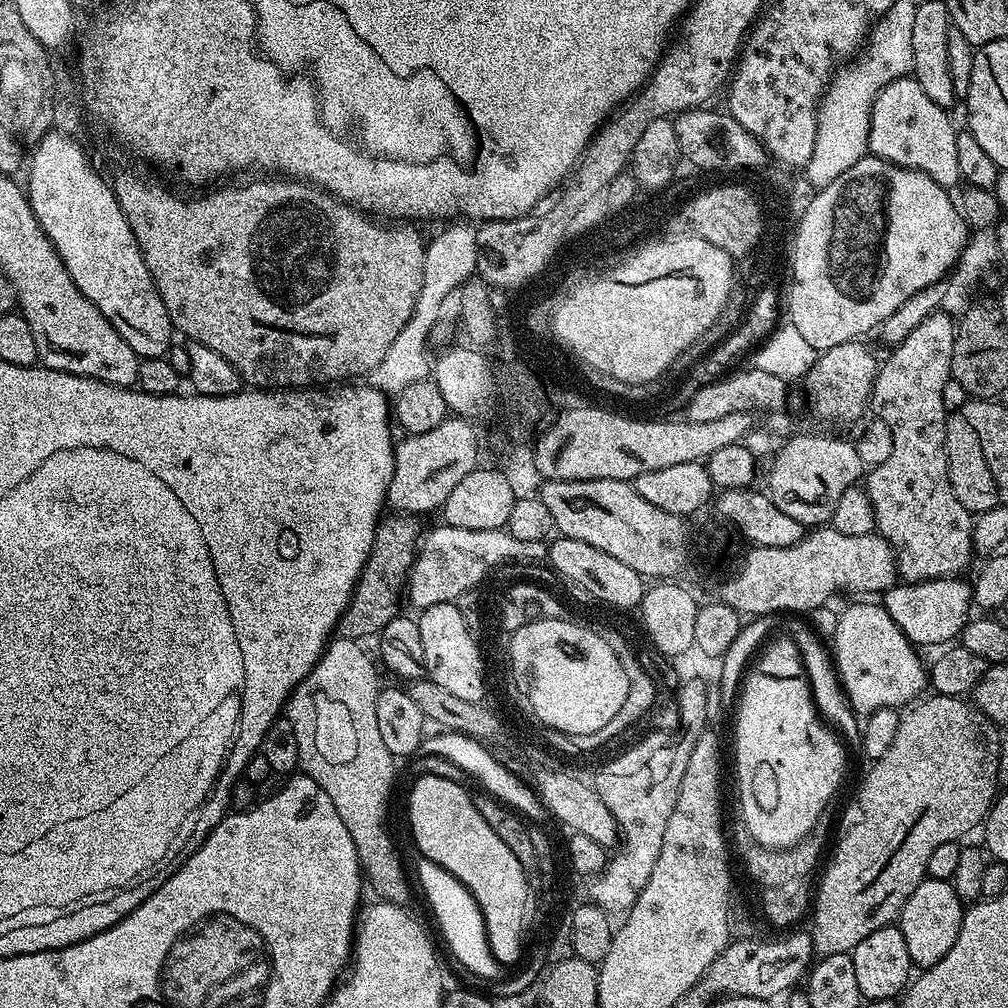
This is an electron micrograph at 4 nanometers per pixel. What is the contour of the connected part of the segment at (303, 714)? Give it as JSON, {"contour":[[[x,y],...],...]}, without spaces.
{"contour":[[[333,639],[310,674],[306,674],[304,681],[292,691],[286,705],[286,719],[294,726],[294,734],[298,738],[298,758],[303,775],[314,778],[314,782],[326,790],[330,802],[334,802],[334,810],[338,810],[338,818],[342,818],[346,830],[350,830],[367,887],[369,884],[380,895],[377,897],[381,901],[404,906],[408,900],[408,880],[404,877],[400,856],[388,833],[388,799],[392,796],[392,783],[396,780],[397,761],[382,743],[374,711],[374,702],[378,702],[382,687],[380,676],[376,673],[377,661],[372,661],[360,648],[363,647],[355,640]]]}

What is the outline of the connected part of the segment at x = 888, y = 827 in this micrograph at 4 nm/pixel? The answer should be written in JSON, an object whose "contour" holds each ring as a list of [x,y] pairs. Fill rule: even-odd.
{"contour":[[[935,694],[929,695],[929,697],[929,700],[921,699],[919,702],[913,703],[901,715],[898,722],[898,730],[890,741],[886,754],[882,754],[882,758],[871,761],[867,765],[869,767],[868,773],[865,774],[864,781],[861,782],[860,789],[856,792],[856,797],[849,802],[848,809],[844,812],[844,817],[838,820],[840,837],[836,840],[836,849],[833,850],[832,857],[828,860],[828,865],[823,865],[822,874],[824,870],[824,877],[821,878],[820,876],[818,883],[815,885],[814,903],[810,908],[810,920],[812,918],[812,928],[810,927],[812,951],[817,957],[842,954],[843,952],[850,954],[858,946],[858,942],[862,942],[862,938],[867,938],[869,934],[874,934],[874,930],[882,930],[889,927],[899,917],[900,908],[906,902],[906,898],[910,898],[912,891],[926,878],[930,854],[934,854],[934,850],[938,850],[938,846],[942,842],[959,841],[961,839],[960,836],[966,835],[971,828],[979,829],[983,825],[984,817],[992,809],[992,801],[998,795],[998,785],[1000,784],[1000,779],[998,778],[1000,732],[997,725],[989,720],[987,716],[982,715],[967,699],[958,696],[938,696]]]}

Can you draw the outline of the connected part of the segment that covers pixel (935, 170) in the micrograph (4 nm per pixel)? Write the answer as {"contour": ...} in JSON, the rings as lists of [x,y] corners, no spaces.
{"contour":[[[911,75],[898,78],[887,84],[872,103],[868,152],[892,164],[926,174],[943,188],[955,189],[955,184],[961,183],[956,141],[958,128],[952,125],[948,115],[944,108],[930,102]]]}

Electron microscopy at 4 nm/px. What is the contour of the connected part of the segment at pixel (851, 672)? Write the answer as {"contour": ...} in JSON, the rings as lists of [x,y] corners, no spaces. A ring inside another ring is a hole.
{"contour":[[[883,603],[852,604],[841,611],[837,630],[830,638],[830,652],[848,703],[861,717],[867,718],[879,708],[903,709],[926,688],[926,664],[920,661],[917,645],[890,618]]]}

